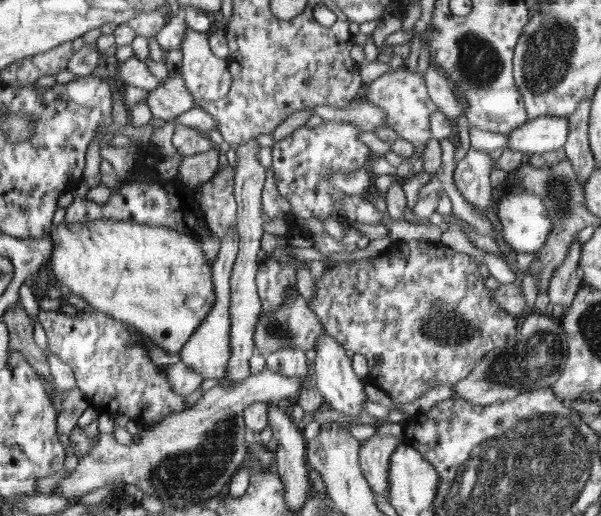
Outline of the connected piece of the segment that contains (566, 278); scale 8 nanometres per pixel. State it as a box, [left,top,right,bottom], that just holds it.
[548,236,582,312]

